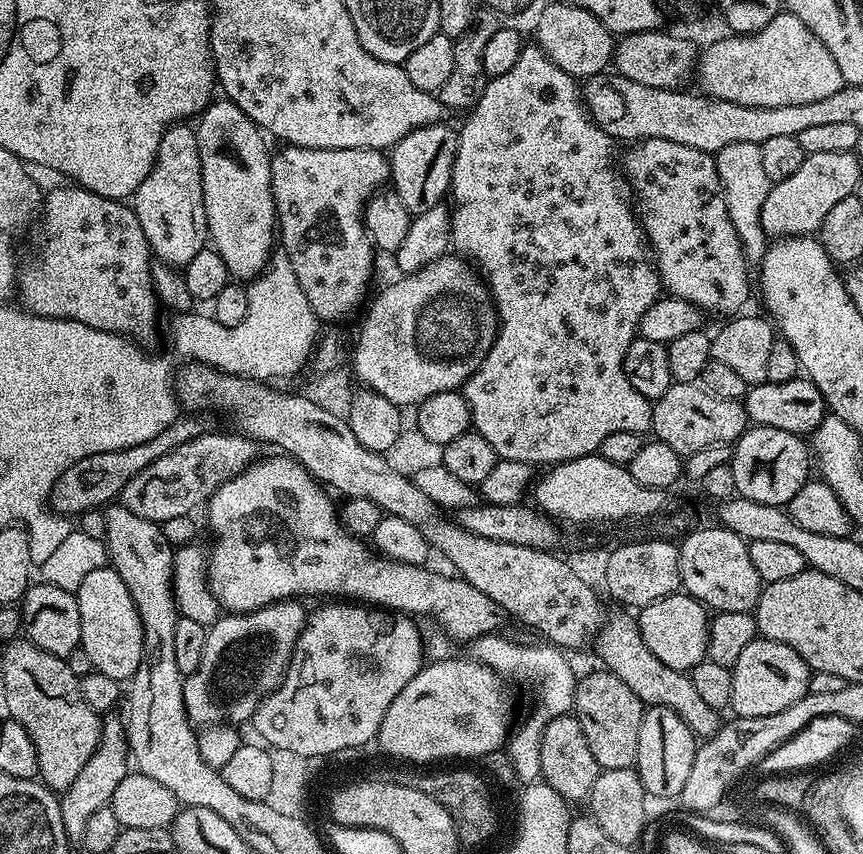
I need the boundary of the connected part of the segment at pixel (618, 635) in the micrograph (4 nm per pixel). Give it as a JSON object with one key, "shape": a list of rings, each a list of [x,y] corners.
{"shape":[[[612,616],[603,621],[600,629],[594,636],[596,652],[600,655],[600,660],[607,671],[613,672],[646,706],[654,708],[669,708],[682,718],[689,730],[698,738],[713,736],[720,729],[722,723],[721,713],[717,709],[707,705],[698,695],[698,690],[694,690],[694,682],[691,675],[670,670],[670,666],[658,662],[650,650],[642,642],[640,625],[635,619],[628,616]]]}

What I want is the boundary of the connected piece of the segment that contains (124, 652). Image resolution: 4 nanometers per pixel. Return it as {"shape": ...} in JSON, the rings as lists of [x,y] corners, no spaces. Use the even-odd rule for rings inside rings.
{"shape":[[[105,566],[90,570],[90,574],[82,578],[82,586],[74,595],[78,602],[78,614],[82,614],[80,647],[86,650],[86,654],[90,654],[93,669],[121,682],[130,681],[144,660],[144,640],[143,624],[134,606],[134,598],[130,598],[130,590],[126,590],[126,582],[122,582],[115,568]]]}

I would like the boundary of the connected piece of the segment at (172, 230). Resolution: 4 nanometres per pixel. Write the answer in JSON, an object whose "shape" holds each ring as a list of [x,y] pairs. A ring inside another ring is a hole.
{"shape":[[[177,122],[162,134],[156,165],[134,193],[134,211],[146,234],[146,242],[155,259],[173,264],[176,270],[194,258],[209,243],[208,219],[202,190],[202,162],[198,150],[195,127],[188,122]]]}

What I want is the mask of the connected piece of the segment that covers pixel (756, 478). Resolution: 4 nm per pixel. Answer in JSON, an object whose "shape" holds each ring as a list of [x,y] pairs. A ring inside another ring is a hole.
{"shape":[[[761,424],[745,428],[731,449],[734,486],[739,495],[754,502],[766,502],[775,508],[786,506],[810,478],[810,448],[801,437],[786,430],[774,430]]]}

